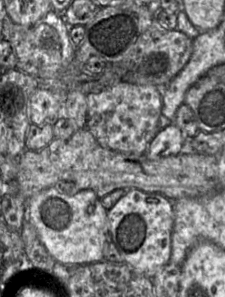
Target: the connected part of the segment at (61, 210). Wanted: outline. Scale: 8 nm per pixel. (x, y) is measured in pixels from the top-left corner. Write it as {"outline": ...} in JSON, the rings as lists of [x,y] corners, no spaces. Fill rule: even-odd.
{"outline":[[[60,182],[57,186],[41,190],[38,193],[34,194],[27,201],[27,219],[34,225],[41,242],[44,244],[47,251],[55,259],[56,262],[66,264],[66,265],[88,265],[88,264],[100,262],[104,260],[104,249],[106,243],[109,240],[109,226],[107,220],[108,210],[103,206],[101,198],[99,198],[97,194],[91,189],[80,190],[75,195],[69,195],[63,192],[63,191],[70,191],[70,189],[72,189],[73,186],[74,184],[70,182]]]}

